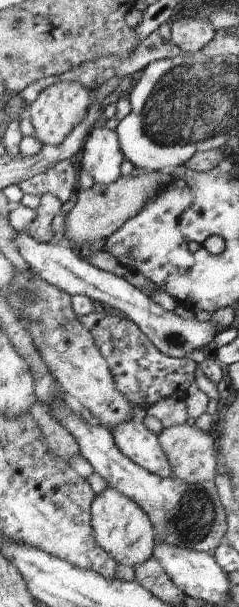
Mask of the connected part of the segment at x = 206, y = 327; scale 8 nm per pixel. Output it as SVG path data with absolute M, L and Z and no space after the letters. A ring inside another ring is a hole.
M19 234L17 243L24 258L31 264L32 270L42 278L69 292L72 296L86 295L105 308L116 308L124 312L162 354L178 358L186 357L194 350L212 342L214 336L222 332L218 331L216 324L210 321L185 319L174 311L165 311L153 302L150 296L128 283L125 278L101 270L98 266L88 262L73 247L72 241L66 235L59 244L49 244L36 240L31 234Z

